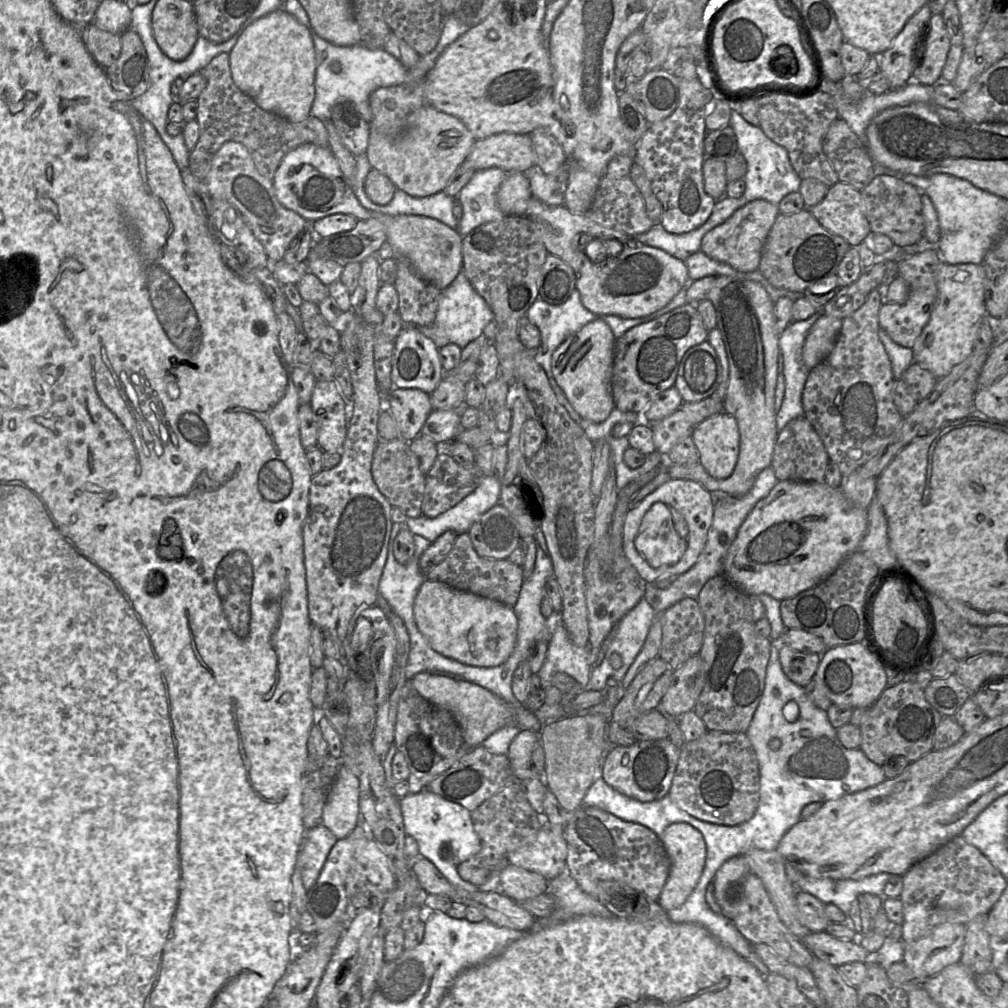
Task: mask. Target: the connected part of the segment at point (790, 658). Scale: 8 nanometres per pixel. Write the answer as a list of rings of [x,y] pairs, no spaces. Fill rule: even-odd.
[[[783,643],[777,645],[783,672],[793,683],[804,688],[813,679],[821,655],[798,652]]]

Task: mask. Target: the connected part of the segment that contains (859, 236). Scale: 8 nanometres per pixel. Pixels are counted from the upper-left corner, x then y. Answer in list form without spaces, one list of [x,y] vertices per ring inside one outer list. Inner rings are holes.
[[[838,181],[828,189],[820,203],[807,209],[822,227],[832,234],[842,237],[852,247],[858,247],[861,243],[868,241],[870,234],[881,234],[870,231],[860,191],[849,184]]]

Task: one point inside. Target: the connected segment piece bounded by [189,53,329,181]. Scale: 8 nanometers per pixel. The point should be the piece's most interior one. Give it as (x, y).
(224, 113)

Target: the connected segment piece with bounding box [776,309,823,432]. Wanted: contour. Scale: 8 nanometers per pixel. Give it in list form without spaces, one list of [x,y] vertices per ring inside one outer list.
[[[819,309],[806,320],[791,322],[779,335],[779,349],[783,356],[785,395],[776,415],[780,432],[791,420],[804,416],[802,393],[809,374],[802,358],[806,337],[813,324],[823,315]]]

